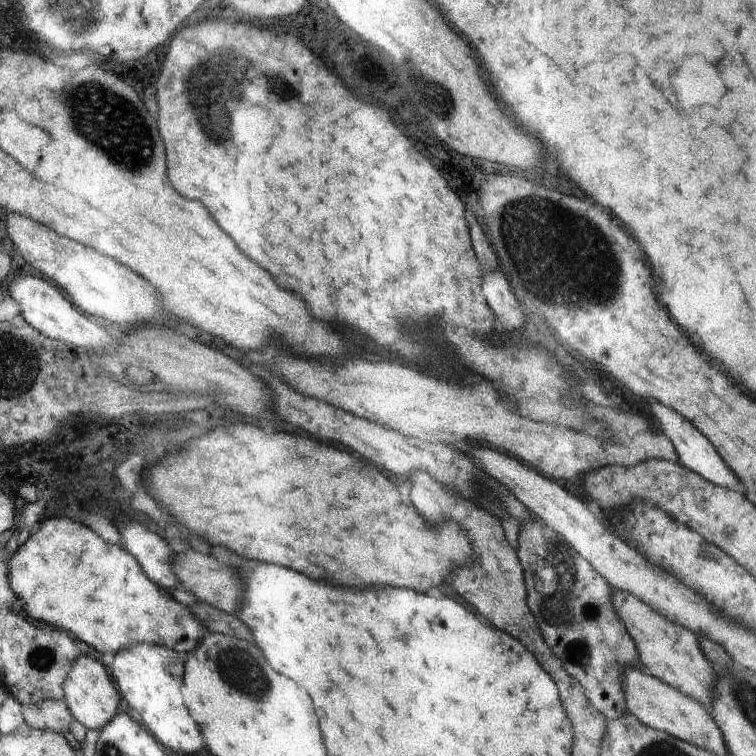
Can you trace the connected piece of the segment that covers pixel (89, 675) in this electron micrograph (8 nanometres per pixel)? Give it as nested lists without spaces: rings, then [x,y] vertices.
[[[80,656],[76,660],[74,670],[70,670],[70,674],[64,682],[63,692],[64,702],[70,713],[76,721],[88,730],[102,730],[120,712],[121,694],[114,688],[114,684],[110,681],[104,666],[90,656]]]

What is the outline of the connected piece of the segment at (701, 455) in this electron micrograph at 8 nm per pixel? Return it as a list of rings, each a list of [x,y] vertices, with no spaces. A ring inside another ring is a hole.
[[[650,402],[652,406],[652,414],[656,416],[656,420],[660,422],[659,426],[662,432],[668,436],[670,442],[676,450],[677,456],[679,457],[679,463],[681,463],[688,470],[692,470],[695,474],[702,476],[704,480],[712,482],[715,486],[726,486],[726,488],[732,488],[738,484],[736,476],[728,470],[728,466],[722,462],[722,458],[714,452],[714,446],[686,420],[682,418],[680,414],[676,414],[674,410],[670,410],[668,406],[662,406],[660,402]]]

